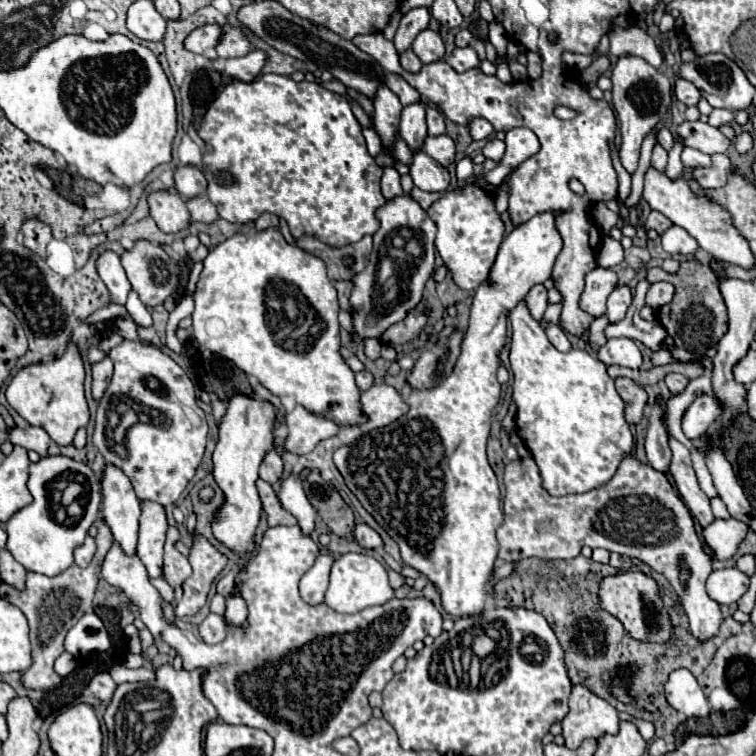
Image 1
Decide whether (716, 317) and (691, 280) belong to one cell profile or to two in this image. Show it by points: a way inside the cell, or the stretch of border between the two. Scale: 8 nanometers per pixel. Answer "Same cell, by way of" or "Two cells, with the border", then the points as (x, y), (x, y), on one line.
Same cell, by way of (717, 312)

